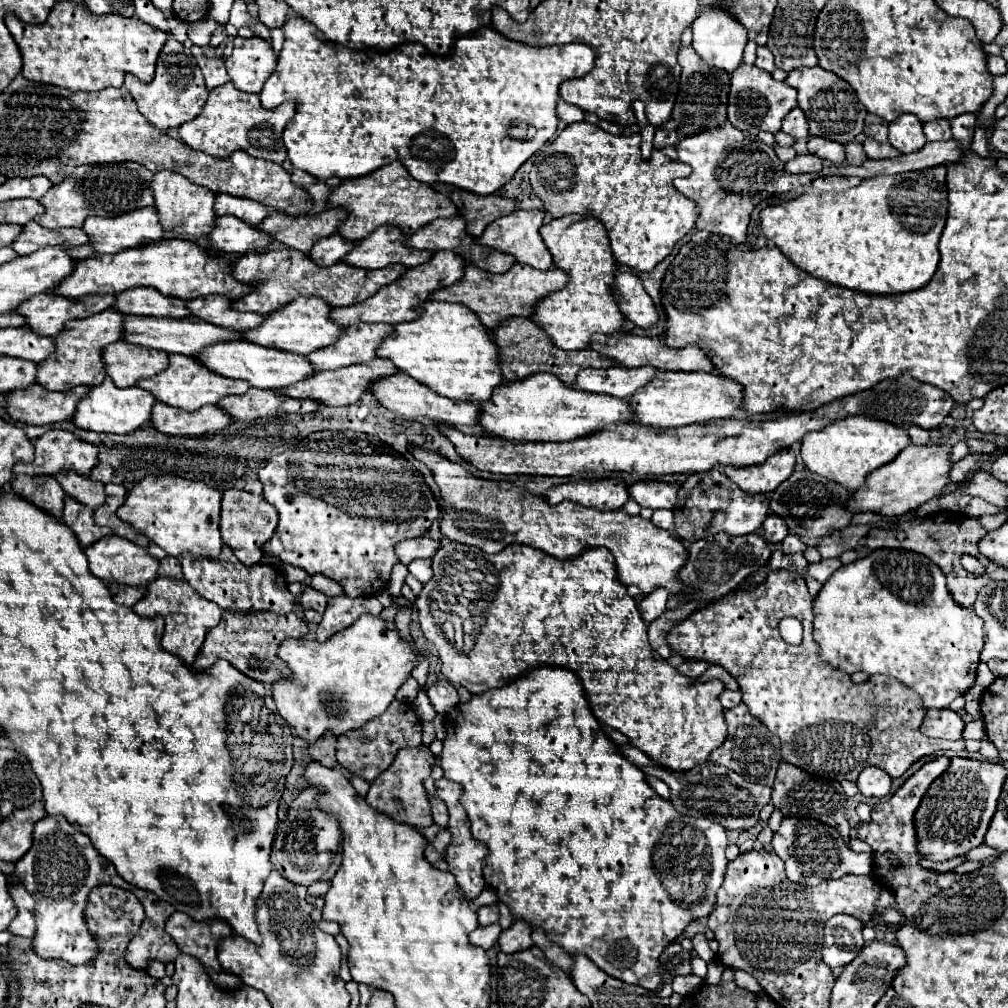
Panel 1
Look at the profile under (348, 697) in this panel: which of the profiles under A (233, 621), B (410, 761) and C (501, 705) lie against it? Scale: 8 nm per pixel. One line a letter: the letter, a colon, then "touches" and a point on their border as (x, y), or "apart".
A: touches (284, 661)
B: apart
C: apart

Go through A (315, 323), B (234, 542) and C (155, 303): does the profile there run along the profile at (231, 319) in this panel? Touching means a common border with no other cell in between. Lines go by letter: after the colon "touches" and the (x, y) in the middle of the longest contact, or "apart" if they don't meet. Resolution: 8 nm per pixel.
A: touches (255, 326)
B: apart
C: touches (186, 307)

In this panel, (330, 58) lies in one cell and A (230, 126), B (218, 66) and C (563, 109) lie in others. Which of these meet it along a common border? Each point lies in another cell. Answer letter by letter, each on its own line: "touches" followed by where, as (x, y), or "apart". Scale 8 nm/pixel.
A: touches (286, 121)
B: apart
C: touches (556, 111)

